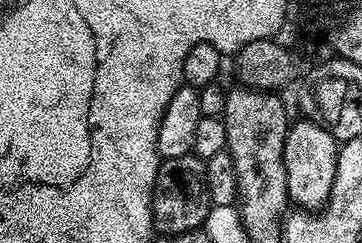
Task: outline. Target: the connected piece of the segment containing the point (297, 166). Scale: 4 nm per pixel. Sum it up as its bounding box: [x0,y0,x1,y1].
[284,117,339,209]

